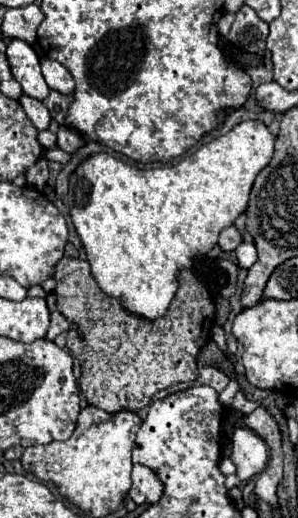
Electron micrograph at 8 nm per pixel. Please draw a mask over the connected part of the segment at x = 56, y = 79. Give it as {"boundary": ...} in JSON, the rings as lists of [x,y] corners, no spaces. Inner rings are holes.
{"boundary":[[[43,59],[41,69],[43,69],[43,77],[45,77],[49,89],[55,89],[63,95],[71,95],[75,91],[73,77],[61,63],[57,63],[53,59]]]}

